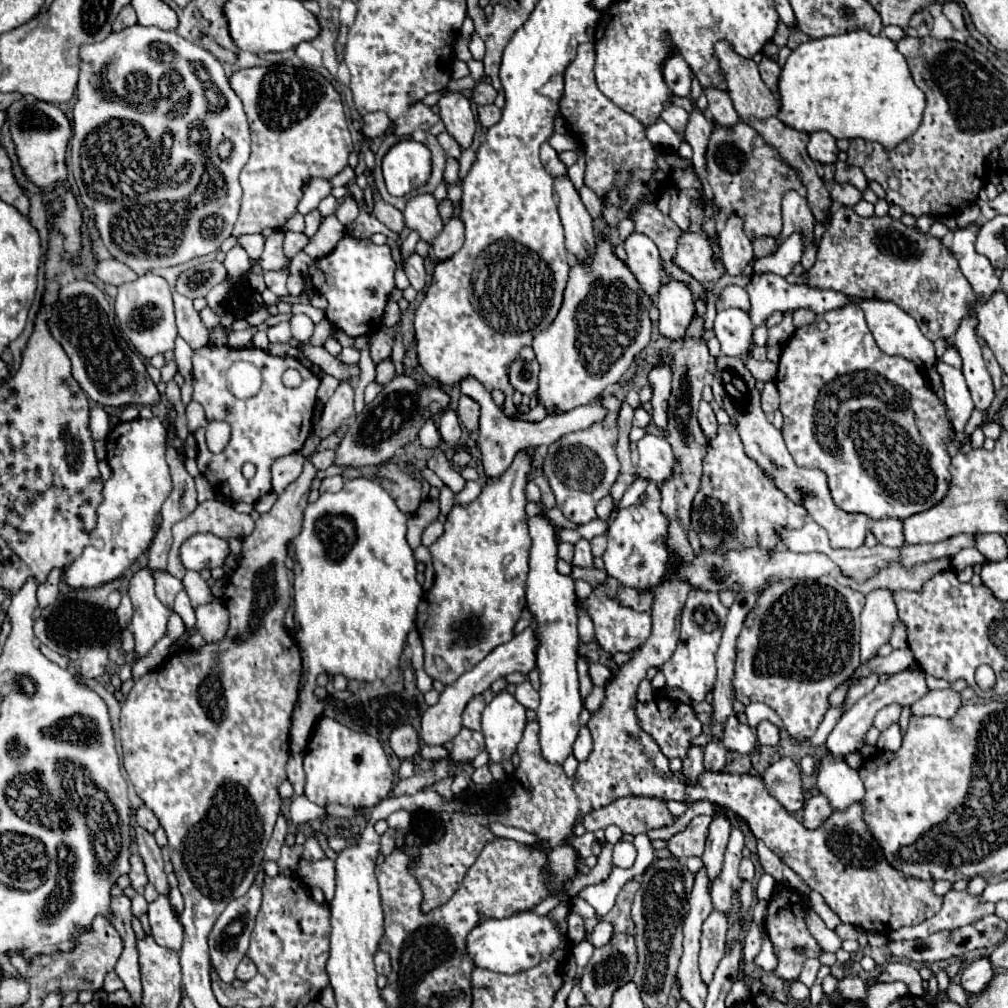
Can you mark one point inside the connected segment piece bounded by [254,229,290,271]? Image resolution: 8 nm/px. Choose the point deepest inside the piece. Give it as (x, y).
(273, 258)

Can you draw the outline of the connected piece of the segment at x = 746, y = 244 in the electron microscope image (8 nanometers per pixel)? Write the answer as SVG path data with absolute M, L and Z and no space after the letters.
M732 215L726 221L726 227L722 229L720 237L720 259L726 267L728 275L740 275L740 271L752 261L752 241L742 231L742 219Z

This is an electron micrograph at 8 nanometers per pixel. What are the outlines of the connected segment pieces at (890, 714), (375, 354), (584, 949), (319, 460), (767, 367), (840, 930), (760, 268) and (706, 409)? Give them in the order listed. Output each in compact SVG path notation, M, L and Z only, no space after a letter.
M888 705L888 707L884 707L882 711L878 711L878 715L874 717L874 727L876 727L878 731L888 729L892 723L898 721L900 709L902 709L902 707L898 707L898 705Z
M376 331L372 335L372 347L370 347L370 351L372 351L372 359L376 363L388 359L390 353L392 353L392 337L386 335L386 333L382 333L382 331Z
M582 940L578 945L573 947L572 953L575 958L579 972L583 971L584 967L588 964L594 947L587 941Z
M330 449L316 451L316 453L310 455L310 461L312 461L312 465L316 469L328 469L332 465L332 461L334 461L334 451L330 451Z
M742 357L746 367L750 369L750 373L754 375L754 379L760 379L760 381L774 381L776 379L776 373L778 373L778 363L772 363L772 361L756 361L752 357Z
M840 923L836 929L840 939L856 939L860 945L866 945L866 935L860 927L854 927L854 925L846 925L846 923Z
M790 235L788 239L784 239L778 247L776 253L768 255L768 257L760 257L754 263L754 275L764 275L764 273L774 273L780 277L786 277L788 273L792 273L792 267L796 263L800 263L802 257L802 235Z
M702 401L700 403L700 411L698 411L698 421L700 421L700 427L702 427L702 431L704 431L704 435L710 439L710 435L714 435L714 431L716 431L716 417L714 417L714 413L712 413L712 407L706 403L706 401Z

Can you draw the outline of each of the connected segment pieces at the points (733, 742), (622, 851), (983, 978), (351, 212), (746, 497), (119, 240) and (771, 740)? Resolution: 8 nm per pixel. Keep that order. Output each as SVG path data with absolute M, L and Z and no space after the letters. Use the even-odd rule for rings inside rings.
M730 715L728 721L724 723L722 745L738 753L752 753L758 749L756 733L748 725L742 725L734 715Z
M618 841L614 845L614 865L622 869L630 869L636 861L636 847L626 841Z
M980 957L976 961L972 961L964 971L962 971L962 989L966 993L978 993L982 991L990 979L994 977L994 971L992 971L992 965L990 965L990 959L988 957Z
M350 196L344 197L343 203L337 208L336 211L341 211L341 223L345 227L349 227L360 213L356 201Z
M732 423L718 425L716 437L710 439L710 451L704 457L704 475L702 485L694 497L692 505L692 529L696 531L702 547L706 551L720 551L718 555L724 555L726 551L738 551L748 547L760 547L764 551L772 551L780 545L780 531L782 529L798 529L806 523L808 511L804 505L796 505L790 501L774 483L772 477L764 473L764 469L750 459L744 453L742 441L736 433L736 427Z
M132 25L122 31L112 31L100 43L82 45L80 47L80 79L78 79L78 87L76 87L76 103L72 109L72 131L74 131L74 135L70 141L70 167L74 173L82 203L94 211L96 231L100 233L100 239L106 245L106 249L110 251L110 255L116 261L128 265L134 273L144 275L158 267L172 267L172 265L180 265L190 259L196 259L196 257L204 257L208 253L218 251L220 245L224 243L224 239L228 239L232 235L232 229L234 229L234 223L236 223L238 211L240 211L240 197L242 197L242 187L238 183L238 175L250 157L250 131L248 131L248 121L246 121L246 115L242 109L242 101L232 91L220 61L208 49L180 37L174 31L162 31L158 27L142 27L142 25ZM164 75L168 75L166 91L160 87ZM210 91L216 91L220 95L218 103L210 101L210 97L208 97ZM190 195L194 195L192 205L156 205L160 201L182 203L182 201L188 201Z
M762 721L758 727L758 741L760 745L778 745L780 743L780 731L776 725L768 723L768 721Z

